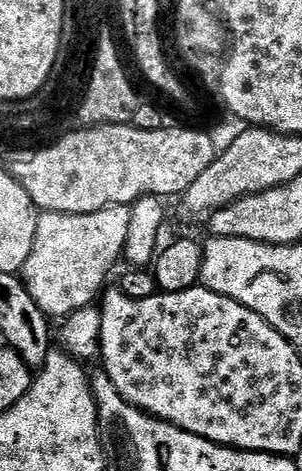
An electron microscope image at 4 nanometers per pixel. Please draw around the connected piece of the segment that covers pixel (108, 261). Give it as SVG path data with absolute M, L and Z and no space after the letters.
M107 206L89 214L44 212L37 217L34 248L26 256L22 277L34 304L49 319L63 320L93 305L105 293L104 281L112 265L121 261L131 215L131 206Z

